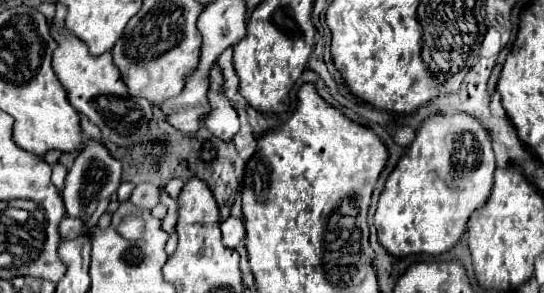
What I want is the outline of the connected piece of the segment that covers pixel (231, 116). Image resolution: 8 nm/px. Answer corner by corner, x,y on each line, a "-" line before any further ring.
213,67
209,73
209,91
207,99
211,105
211,111
203,117
203,125
219,139
231,141
233,135
239,131
239,117
231,101
225,97
225,79
219,67

